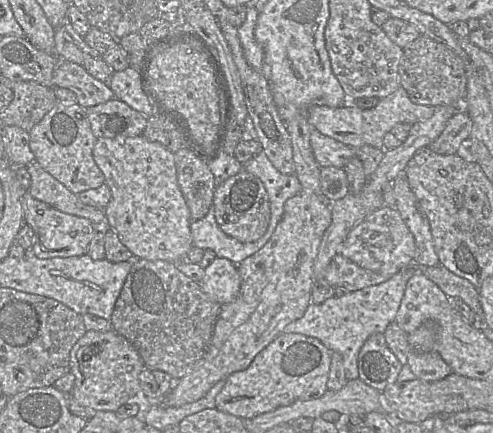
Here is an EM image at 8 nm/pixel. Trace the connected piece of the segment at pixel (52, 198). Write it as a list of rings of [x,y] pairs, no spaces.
[[[36,161],[26,165],[31,175],[29,193],[35,199],[64,212],[89,219],[95,226],[105,225],[105,209],[81,202],[78,196],[45,171]]]

